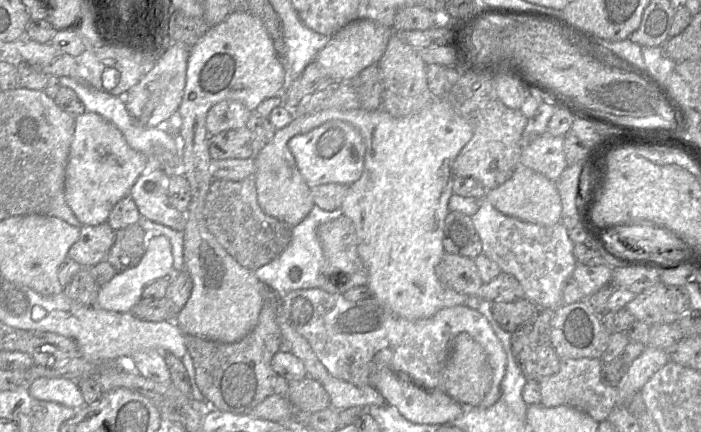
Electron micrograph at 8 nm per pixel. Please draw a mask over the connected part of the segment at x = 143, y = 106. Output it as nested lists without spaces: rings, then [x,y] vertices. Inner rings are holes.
[[[167,43],[154,67],[124,96],[127,111],[135,123],[156,127],[175,117],[186,83],[187,61],[190,48],[183,43]]]

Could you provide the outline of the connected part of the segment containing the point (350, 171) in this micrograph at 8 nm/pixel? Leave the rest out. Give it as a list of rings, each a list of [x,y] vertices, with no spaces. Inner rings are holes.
[[[341,120],[325,122],[308,133],[292,137],[288,147],[310,188],[329,183],[350,185],[364,170],[366,148],[362,136],[353,125]]]

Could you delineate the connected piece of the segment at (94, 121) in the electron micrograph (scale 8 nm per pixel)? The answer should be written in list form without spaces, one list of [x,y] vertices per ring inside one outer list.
[[[94,112],[75,117],[75,130],[65,169],[65,200],[82,226],[95,226],[107,222],[114,205],[129,192],[136,180],[144,174],[148,156],[132,149],[121,131],[111,122]]]

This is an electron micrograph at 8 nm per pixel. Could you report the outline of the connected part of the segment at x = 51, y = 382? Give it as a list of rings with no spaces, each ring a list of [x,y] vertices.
[[[38,378],[26,385],[29,394],[37,400],[54,402],[75,409],[86,405],[75,380],[64,378]]]

